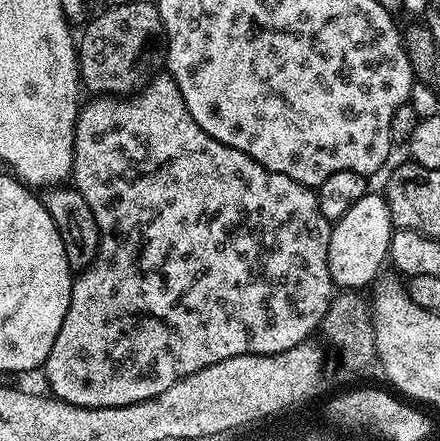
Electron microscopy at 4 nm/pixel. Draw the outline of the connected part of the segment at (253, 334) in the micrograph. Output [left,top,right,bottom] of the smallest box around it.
[45,75,333,409]

